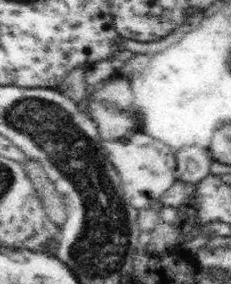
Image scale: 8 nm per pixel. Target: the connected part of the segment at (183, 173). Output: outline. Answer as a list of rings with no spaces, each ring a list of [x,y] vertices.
[[[186,146],[182,147],[182,151],[175,152],[175,159],[177,160],[178,167],[176,167],[176,176],[185,182],[190,189],[193,185],[202,181],[207,175],[211,174],[211,163],[214,161],[209,155],[209,150],[203,147]]]

